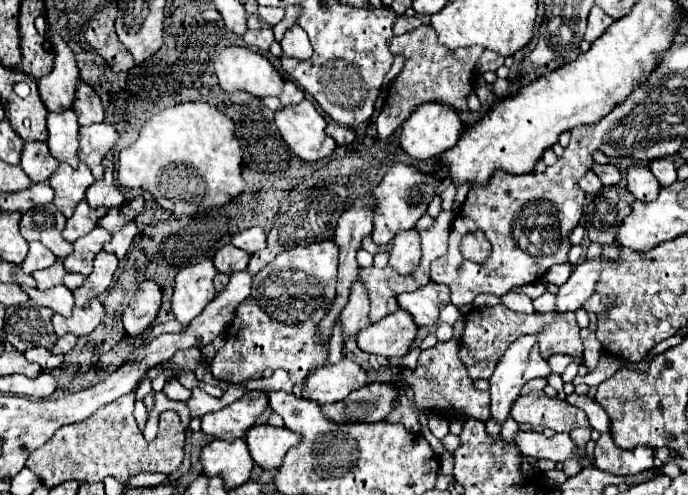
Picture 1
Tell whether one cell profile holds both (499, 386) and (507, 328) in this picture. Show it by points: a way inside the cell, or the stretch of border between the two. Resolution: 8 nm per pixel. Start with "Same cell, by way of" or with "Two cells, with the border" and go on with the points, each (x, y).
Two cells, with the border (489, 380), (494, 374), (496, 365), (504, 356), (506, 349), (516, 339), (526, 335), (534, 336)

